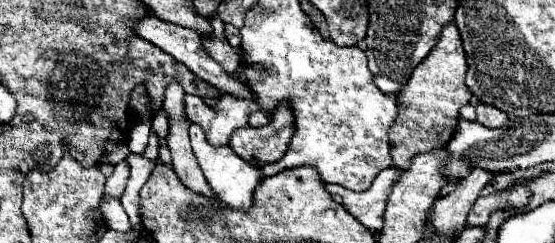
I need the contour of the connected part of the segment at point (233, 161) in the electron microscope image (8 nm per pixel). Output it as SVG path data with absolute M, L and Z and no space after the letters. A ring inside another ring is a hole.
M199 126L189 128L191 134L191 146L193 152L199 160L199 166L211 186L211 190L229 206L237 208L237 210L247 210L251 206L253 200L253 190L261 180L261 172L255 166L249 166L249 162L245 162L241 156L237 156L229 146L217 146L217 148L209 148L209 142L205 138L205 132L199 130Z

